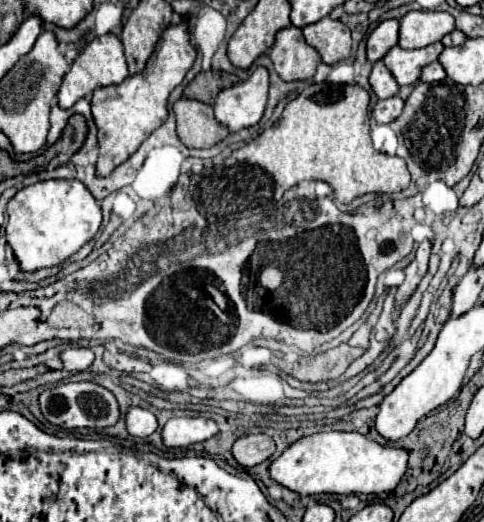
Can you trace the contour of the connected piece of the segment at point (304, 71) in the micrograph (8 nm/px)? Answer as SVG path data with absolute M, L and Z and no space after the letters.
M289 26L277 32L275 44L269 48L269 56L277 74L287 80L311 80L319 64L319 52L303 38L301 28Z

